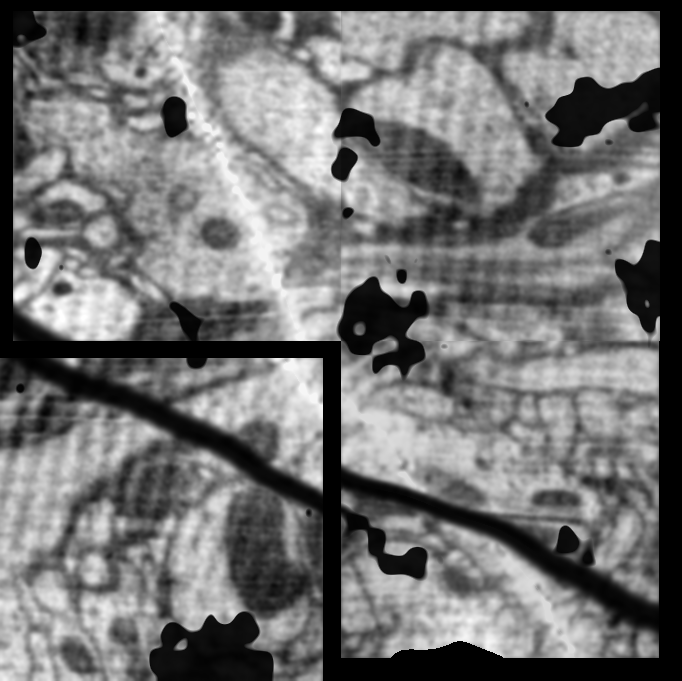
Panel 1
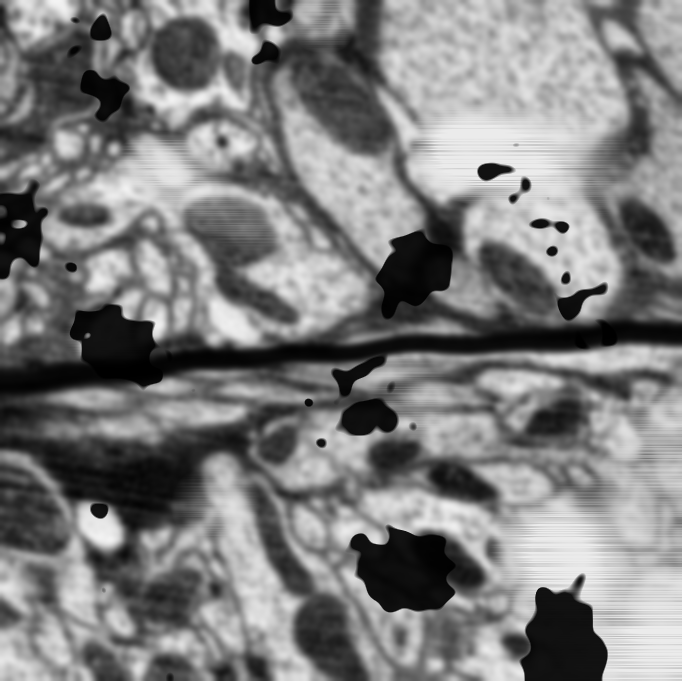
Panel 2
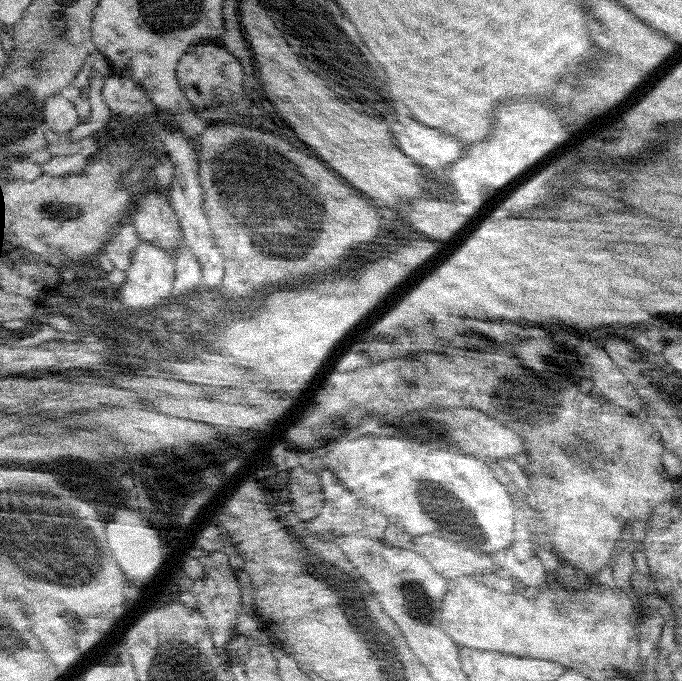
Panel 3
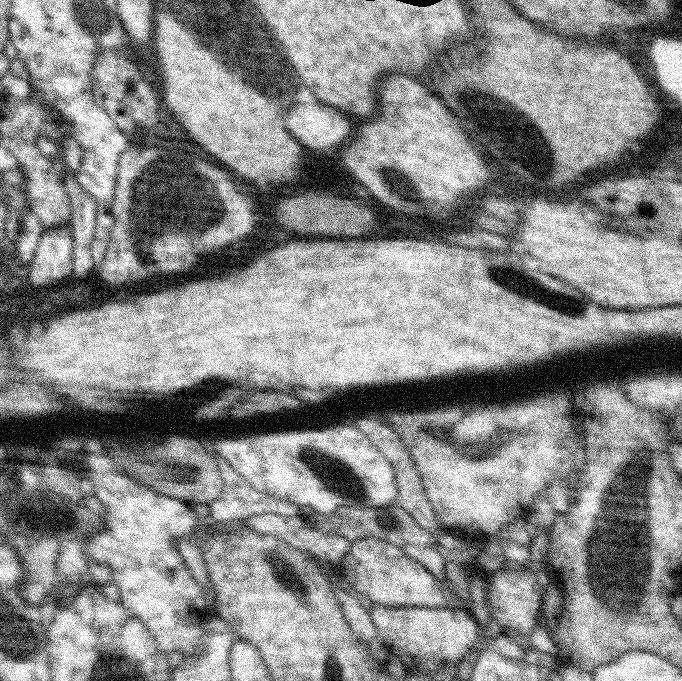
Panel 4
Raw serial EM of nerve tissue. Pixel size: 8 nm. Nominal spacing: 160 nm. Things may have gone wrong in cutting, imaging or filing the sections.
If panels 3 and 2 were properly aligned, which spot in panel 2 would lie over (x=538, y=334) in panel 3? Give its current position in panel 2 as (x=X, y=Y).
(x=547, y=374)

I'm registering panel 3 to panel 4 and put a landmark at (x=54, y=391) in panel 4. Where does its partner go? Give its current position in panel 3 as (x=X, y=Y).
(x=193, y=381)

